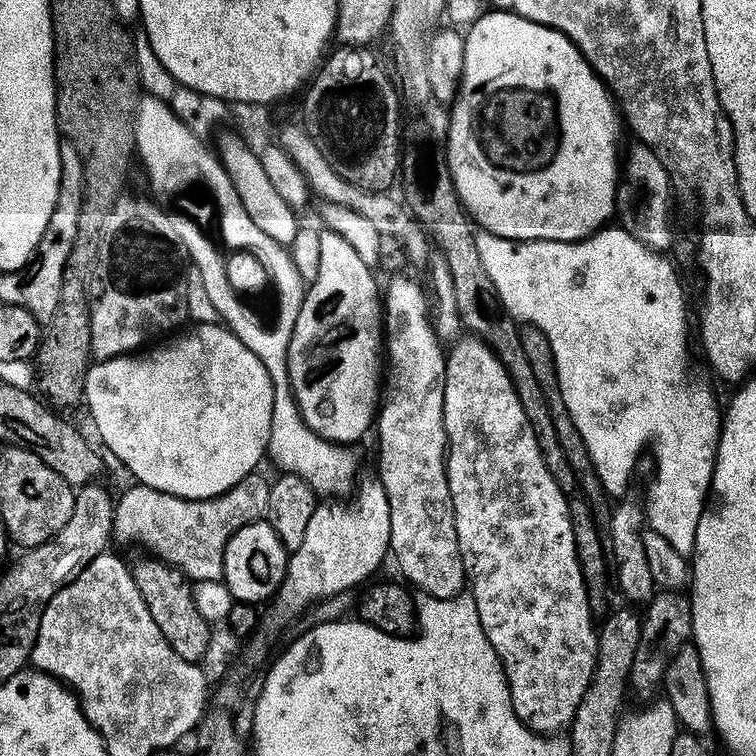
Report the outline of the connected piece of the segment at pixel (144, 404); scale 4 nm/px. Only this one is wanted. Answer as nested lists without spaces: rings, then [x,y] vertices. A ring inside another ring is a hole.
[[[220,322],[215,323],[200,324],[193,332],[188,332],[185,336],[173,335],[168,338],[173,338],[173,340],[165,339],[160,342],[165,342],[165,344],[157,343],[152,346],[157,346],[157,348],[149,347],[147,350],[140,350],[135,354],[115,356],[112,360],[93,363],[84,379],[83,403],[88,404],[88,412],[92,415],[92,424],[96,427],[97,434],[100,435],[101,441],[99,440],[99,443],[101,445],[104,443],[136,475],[135,479],[139,483],[154,490],[162,490],[166,494],[181,496],[187,500],[205,500],[211,496],[222,494],[234,487],[242,478],[246,478],[251,472],[257,471],[258,465],[256,463],[260,459],[263,461],[266,456],[268,436],[272,432],[272,410],[276,407],[272,375],[266,370],[264,362],[253,354],[249,345],[243,344],[232,333],[231,328]]]

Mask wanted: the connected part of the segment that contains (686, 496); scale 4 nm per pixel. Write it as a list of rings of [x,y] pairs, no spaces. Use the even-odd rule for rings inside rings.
[[[605,226],[593,236],[587,236],[584,240],[575,242],[558,242],[557,240],[503,240],[501,236],[495,236],[486,231],[481,231],[478,236],[480,256],[488,268],[490,282],[496,283],[496,294],[500,297],[505,312],[517,322],[533,324],[546,338],[552,347],[556,373],[558,374],[558,386],[562,390],[562,398],[566,402],[566,410],[570,418],[574,418],[574,426],[578,426],[578,434],[582,434],[586,450],[596,467],[596,473],[600,479],[601,489],[612,496],[623,497],[624,487],[636,468],[636,459],[640,451],[647,444],[652,444],[652,452],[656,455],[656,477],[648,488],[648,501],[643,501],[643,513],[649,529],[656,531],[666,541],[670,542],[678,554],[685,558],[691,557],[696,547],[696,527],[700,516],[704,513],[704,505],[710,495],[712,487],[712,475],[716,465],[716,451],[720,441],[720,426],[722,423],[722,408],[716,405],[716,396],[704,384],[692,380],[688,384],[688,308],[684,305],[684,288],[672,269],[672,264],[667,255],[647,248],[634,234],[630,234],[623,226]]]

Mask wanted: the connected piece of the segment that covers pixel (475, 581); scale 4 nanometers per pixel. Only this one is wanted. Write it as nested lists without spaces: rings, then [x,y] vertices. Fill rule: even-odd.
[[[464,334],[447,349],[444,361],[444,397],[442,398],[442,418],[446,426],[448,439],[448,465],[446,478],[450,486],[450,502],[454,510],[454,522],[458,534],[458,550],[464,563],[464,575],[467,587],[474,598],[474,606],[478,606],[478,618],[482,622],[482,630],[490,642],[492,649],[498,654],[500,664],[508,679],[508,689],[512,699],[514,714],[528,728],[541,734],[556,734],[559,728],[567,729],[571,725],[574,714],[590,686],[590,678],[596,665],[596,645],[598,628],[592,625],[594,613],[588,602],[588,587],[584,585],[584,575],[578,562],[578,554],[574,546],[574,530],[572,529],[572,509],[565,489],[546,470],[542,454],[538,450],[538,442],[534,438],[534,430],[530,430],[530,422],[526,422],[526,413],[522,411],[522,402],[518,402],[518,394],[514,394],[514,384],[510,382],[510,374],[496,355],[476,336]]]

